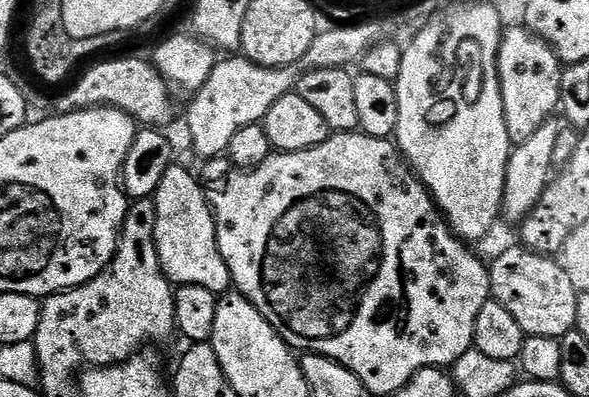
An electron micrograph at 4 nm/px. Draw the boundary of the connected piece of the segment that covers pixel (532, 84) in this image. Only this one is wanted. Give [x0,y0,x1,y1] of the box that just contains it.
[496,27,562,146]

